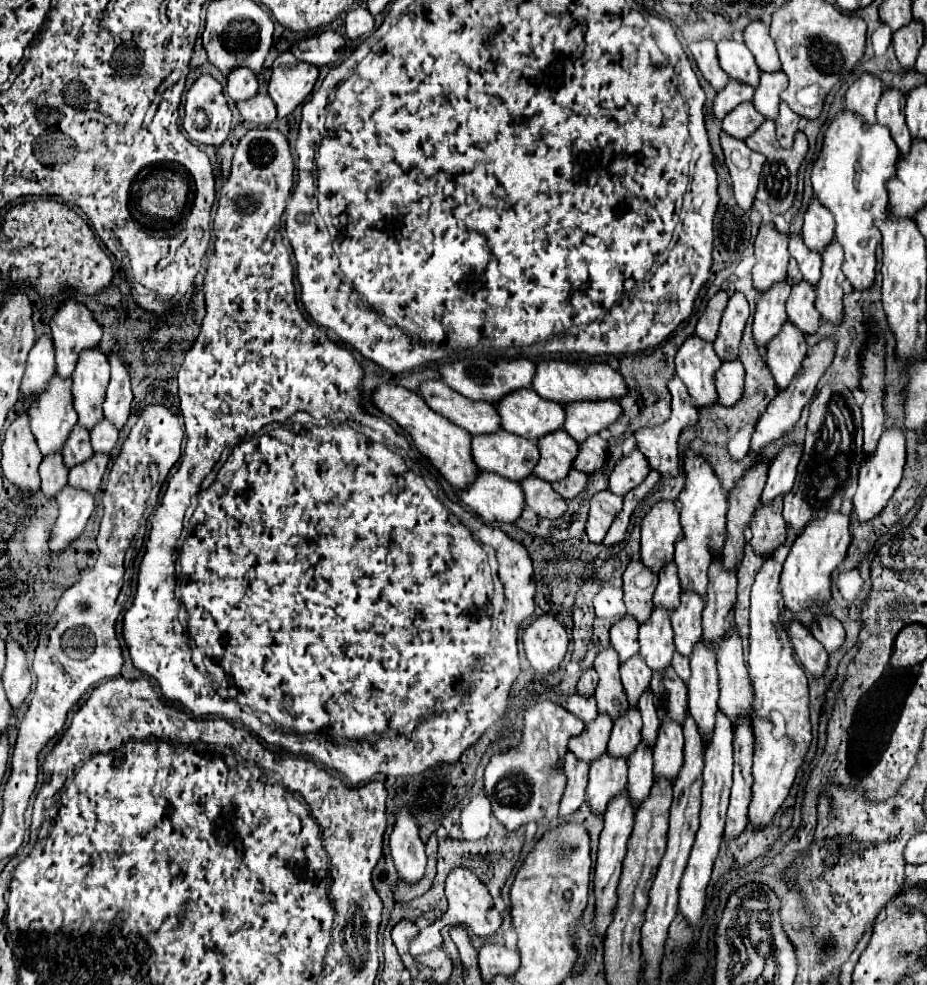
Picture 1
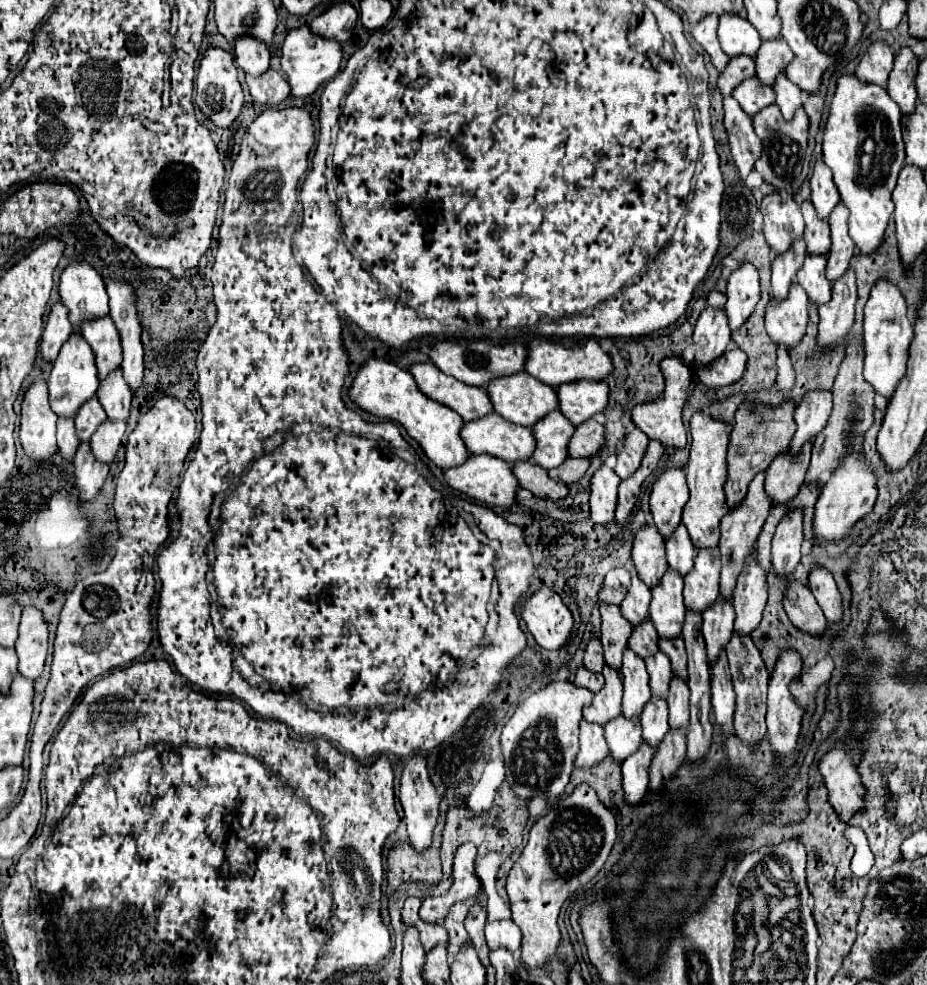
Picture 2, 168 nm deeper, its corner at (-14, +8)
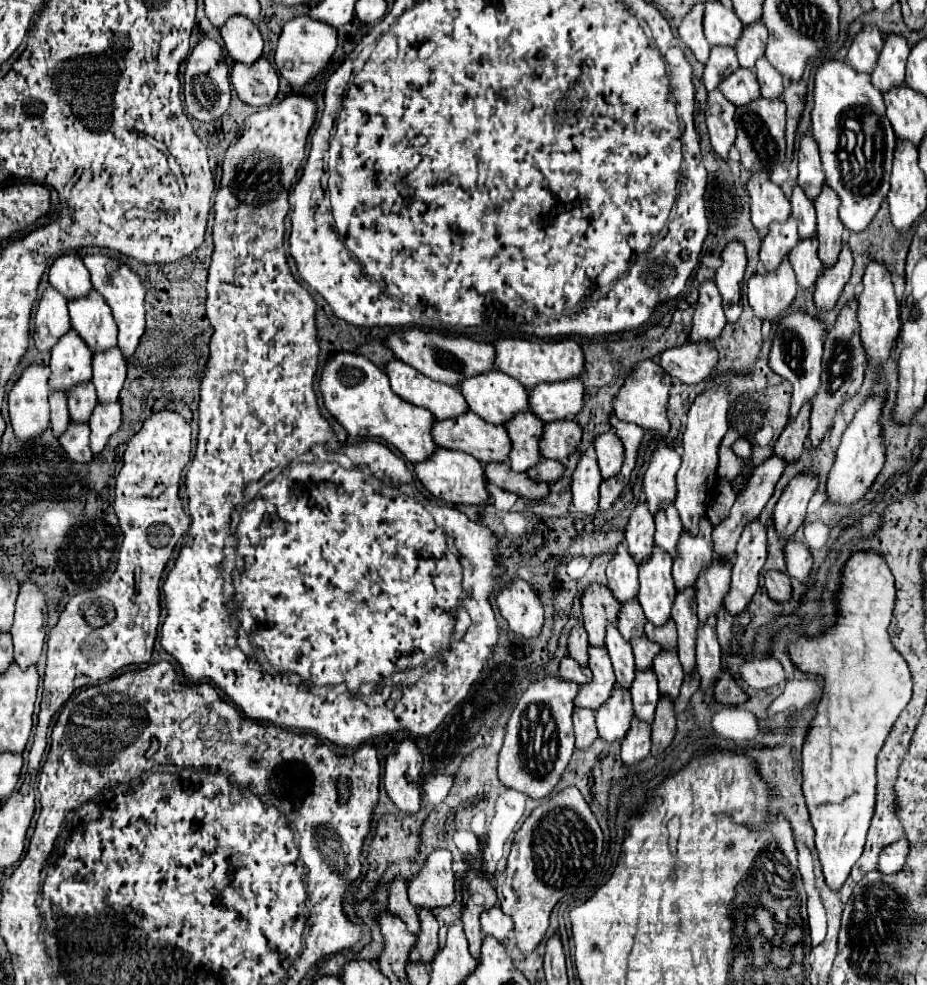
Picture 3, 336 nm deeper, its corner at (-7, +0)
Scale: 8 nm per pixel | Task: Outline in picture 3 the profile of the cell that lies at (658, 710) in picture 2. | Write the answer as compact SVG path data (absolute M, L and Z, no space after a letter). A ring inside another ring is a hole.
M653 670L647 672L637 672L635 682L631 686L631 696L633 696L633 710L635 716L641 718L641 722L653 722L655 718L655 706L659 700L657 692L657 676Z

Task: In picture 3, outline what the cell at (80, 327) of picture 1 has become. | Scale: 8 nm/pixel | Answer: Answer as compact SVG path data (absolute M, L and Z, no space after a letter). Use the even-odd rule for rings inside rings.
M61 256L53 262L49 270L49 282L57 292L61 292L67 300L83 298L91 292L89 272L79 256Z

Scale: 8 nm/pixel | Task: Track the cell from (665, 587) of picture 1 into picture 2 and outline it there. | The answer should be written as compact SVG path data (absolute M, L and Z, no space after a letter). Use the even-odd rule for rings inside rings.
M680 522L674 534L666 540L666 560L668 566L678 570L682 576L692 570L692 562L696 556L696 548L692 546L692 540L688 538L686 526Z

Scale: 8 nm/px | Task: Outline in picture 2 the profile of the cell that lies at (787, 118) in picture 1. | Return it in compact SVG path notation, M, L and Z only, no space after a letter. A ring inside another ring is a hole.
M778 74L774 82L776 104L780 106L784 118L792 118L794 110L802 106L802 90L786 78L786 74Z

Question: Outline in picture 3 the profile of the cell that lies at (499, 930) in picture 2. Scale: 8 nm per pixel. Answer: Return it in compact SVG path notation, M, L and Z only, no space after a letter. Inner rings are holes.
M493 906L491 910L481 914L481 932L487 936L493 936L497 940L505 940L509 936L509 932L513 930L513 922L509 916L505 916L501 912L499 906Z

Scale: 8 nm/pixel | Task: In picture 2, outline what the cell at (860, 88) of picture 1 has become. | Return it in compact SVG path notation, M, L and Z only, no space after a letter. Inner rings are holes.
M874 42L862 54L862 60L856 68L856 76L864 82L872 82L872 84L886 88L888 74L892 70L892 62L894 62L892 48L886 42Z

